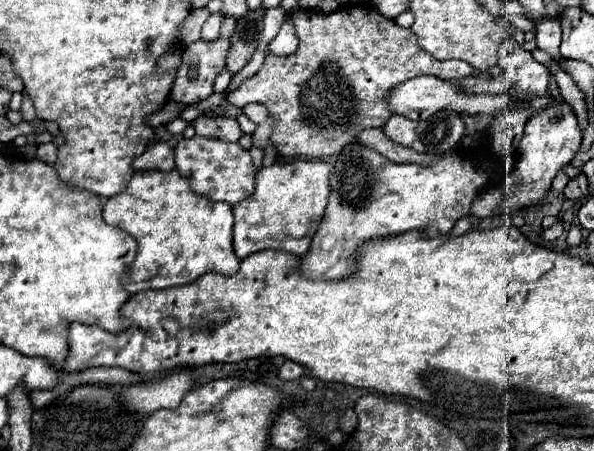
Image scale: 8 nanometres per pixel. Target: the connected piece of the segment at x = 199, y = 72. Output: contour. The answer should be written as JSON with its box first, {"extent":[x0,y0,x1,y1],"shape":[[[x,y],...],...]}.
{"extent":[171,16,237,104],"shape":[[[223,16],[221,36],[217,40],[213,40],[213,42],[197,40],[197,42],[189,44],[183,50],[183,62],[179,66],[179,72],[177,72],[173,90],[171,90],[171,96],[173,96],[175,102],[195,104],[195,102],[205,100],[205,98],[209,98],[213,94],[213,82],[219,76],[219,72],[223,70],[223,66],[225,66],[225,56],[227,56],[227,50],[229,50],[229,36],[231,36],[231,32],[235,28],[235,22],[237,22],[235,16]]]}

